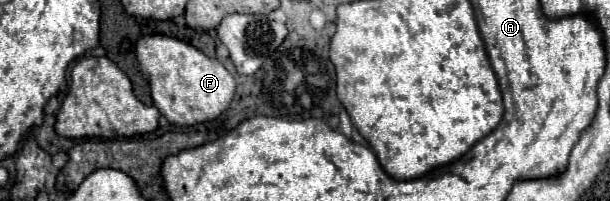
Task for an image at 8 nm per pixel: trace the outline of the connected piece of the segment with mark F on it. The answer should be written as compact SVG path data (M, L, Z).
M145 35L135 44L135 53L141 65L143 77L151 85L153 105L159 113L173 125L195 125L217 119L231 103L236 91L235 66L228 60L225 63L211 58L195 49L189 43L183 43L167 35Z

